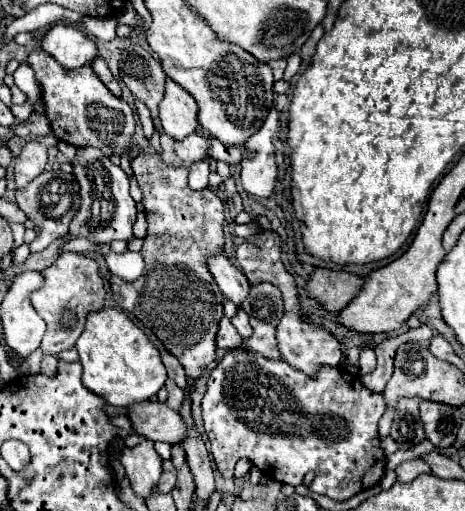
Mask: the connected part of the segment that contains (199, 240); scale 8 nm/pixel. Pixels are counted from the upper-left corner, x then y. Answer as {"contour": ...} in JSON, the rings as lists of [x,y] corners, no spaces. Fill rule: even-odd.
{"contour":[[[156,155],[134,157],[132,169],[142,191],[148,219],[148,237],[142,247],[146,271],[132,283],[112,275],[110,285],[114,301],[154,331],[164,347],[182,363],[188,385],[192,385],[216,357],[214,339],[218,323],[224,317],[224,295],[220,295],[214,277],[208,271],[212,247],[224,247],[224,203],[212,189],[190,189],[186,179],[188,169],[168,167]]]}

